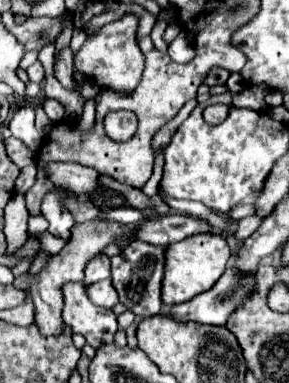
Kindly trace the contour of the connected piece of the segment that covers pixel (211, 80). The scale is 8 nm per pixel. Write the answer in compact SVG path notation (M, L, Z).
M212 68L210 72L208 72L208 76L206 76L206 80L204 80L204 84L206 86L216 86L216 84L226 84L226 80L228 80L228 76L230 76L230 72L228 70L224 70L224 68Z

